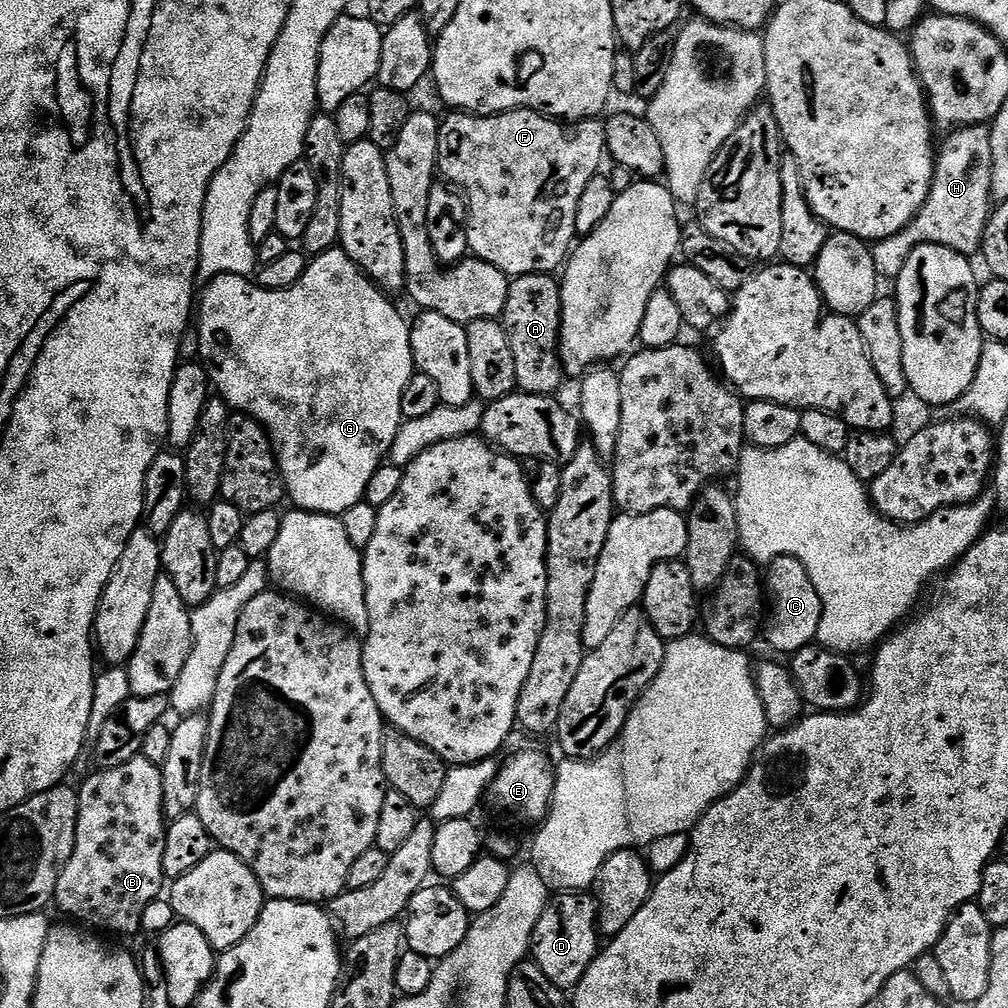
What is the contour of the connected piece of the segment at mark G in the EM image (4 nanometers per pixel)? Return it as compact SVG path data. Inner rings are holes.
M337 246L321 256L311 257L307 261L302 278L294 282L286 290L266 290L251 279L243 276L216 276L207 281L208 288L198 300L198 311L194 316L194 330L200 343L199 363L208 371L208 378L215 395L237 413L252 416L268 431L280 473L284 479L287 499L293 500L297 509L305 512L321 512L324 516L339 517L350 506L361 503L364 499L366 485L374 478L374 470L385 463L391 450L391 443L404 415L402 414L402 390L406 390L406 382L414 375L412 362L412 330L409 321L400 317L400 312L391 304L389 297L381 292L364 271L353 264Z

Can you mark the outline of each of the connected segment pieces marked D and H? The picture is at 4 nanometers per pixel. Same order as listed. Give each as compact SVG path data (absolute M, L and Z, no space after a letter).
M568 890L549 899L546 910L542 910L542 918L538 918L538 926L534 926L531 963L536 964L538 970L542 970L542 974L554 982L554 986L575 990L602 947L599 919L600 910L596 906L595 895Z
M975 124L947 133L944 146L939 147L936 169L932 175L932 189L918 214L898 234L888 240L877 240L871 245L876 275L881 281L899 276L906 258L918 246L933 244L946 246L958 254L975 257L983 249L984 231L988 225L990 209L994 204L992 175L994 174L994 146L991 127Z

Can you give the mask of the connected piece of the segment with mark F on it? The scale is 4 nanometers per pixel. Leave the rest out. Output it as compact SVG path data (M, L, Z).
M515 108L513 112L498 112L494 116L478 116L470 112L462 112L459 110L452 110L447 113L448 117L443 117L440 120L440 133L438 134L438 172L441 177L449 185L455 186L461 193L466 194L468 202L468 247L471 255L477 260L485 260L490 262L490 266L494 266L498 270L502 270L505 276L515 278L517 276L525 276L526 274L534 274L539 272L541 274L552 274L557 271L567 261L573 247L574 241L577 239L576 235L576 219L578 218L578 201L582 199L582 190L586 190L586 182L590 182L590 178L594 178L601 171L600 163L606 160L606 149L604 143L606 142L606 134L604 133L604 124L599 119L593 118L591 120L577 120L575 122L561 122L552 119L550 116L543 116L540 112L532 112L528 108Z

